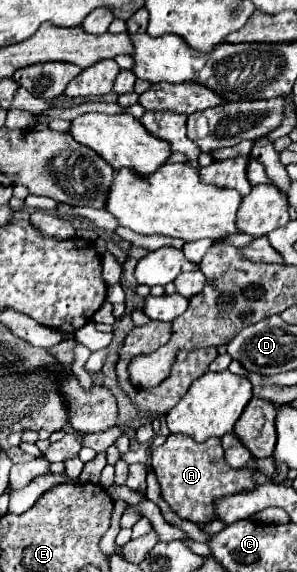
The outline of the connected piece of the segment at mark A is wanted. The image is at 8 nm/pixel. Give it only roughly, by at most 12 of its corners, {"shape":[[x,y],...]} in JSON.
{"shape":[[168,435],[152,451],[180,519],[214,519],[216,497],[254,489],[256,463],[226,465],[218,437]]}

